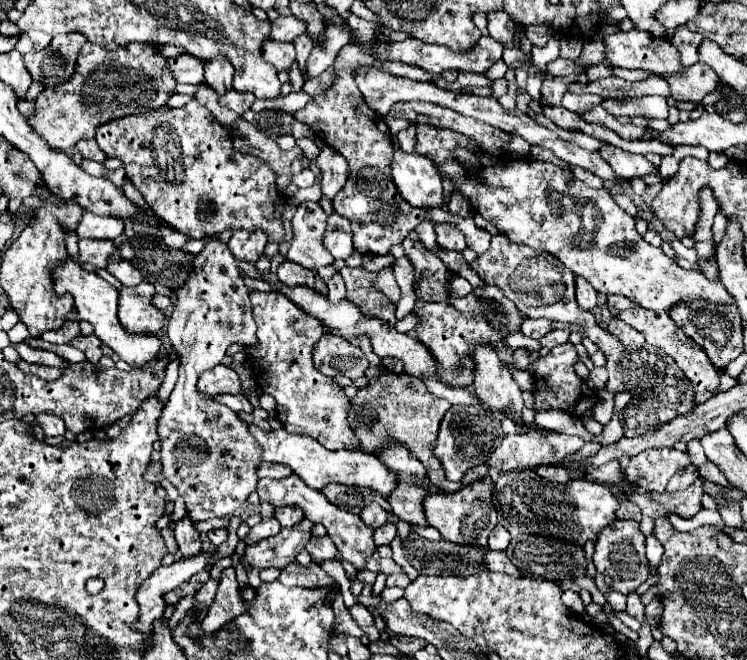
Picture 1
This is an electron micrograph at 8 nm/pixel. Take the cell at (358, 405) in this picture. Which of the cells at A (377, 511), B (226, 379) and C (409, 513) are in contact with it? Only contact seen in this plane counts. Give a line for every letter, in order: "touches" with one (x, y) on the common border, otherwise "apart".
A: apart
B: apart
C: touches (409, 449)

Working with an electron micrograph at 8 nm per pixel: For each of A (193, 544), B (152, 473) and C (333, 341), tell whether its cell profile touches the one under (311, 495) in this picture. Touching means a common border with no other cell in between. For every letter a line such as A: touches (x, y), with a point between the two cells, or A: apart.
A: apart
B: apart
C: apart

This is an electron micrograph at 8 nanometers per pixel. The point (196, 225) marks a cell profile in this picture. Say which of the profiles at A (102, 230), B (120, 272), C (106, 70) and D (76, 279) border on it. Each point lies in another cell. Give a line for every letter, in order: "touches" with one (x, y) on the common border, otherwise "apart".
A: apart
B: apart
C: touches (126, 115)
D: apart

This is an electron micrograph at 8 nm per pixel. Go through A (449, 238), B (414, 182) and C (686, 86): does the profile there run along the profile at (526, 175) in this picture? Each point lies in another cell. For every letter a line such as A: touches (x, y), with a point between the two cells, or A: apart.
A: apart
B: touches (432, 162)
C: apart

